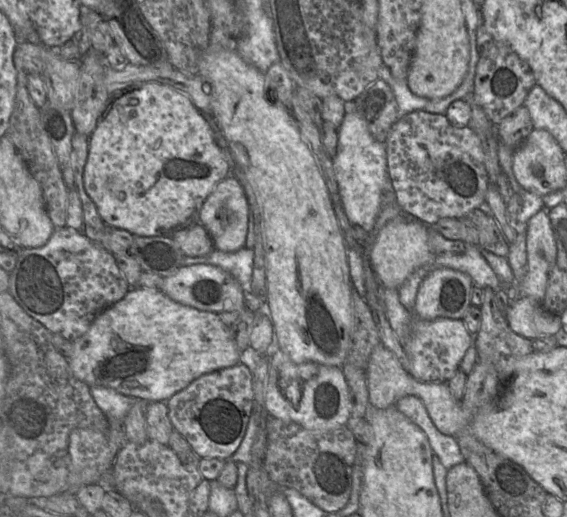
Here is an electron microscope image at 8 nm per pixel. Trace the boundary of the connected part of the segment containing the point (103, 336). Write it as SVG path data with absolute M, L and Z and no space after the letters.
M144 287L131 288L118 302L101 312L91 323L88 331L73 342L73 352L68 363L74 376L88 386L104 386L134 399L148 402L167 402L175 393L186 388L190 383L204 374L209 374L224 368L232 367L240 362L241 352L237 349L233 339L231 328L226 326L217 313L202 311L194 307L186 306L172 300L160 289L148 289Z

